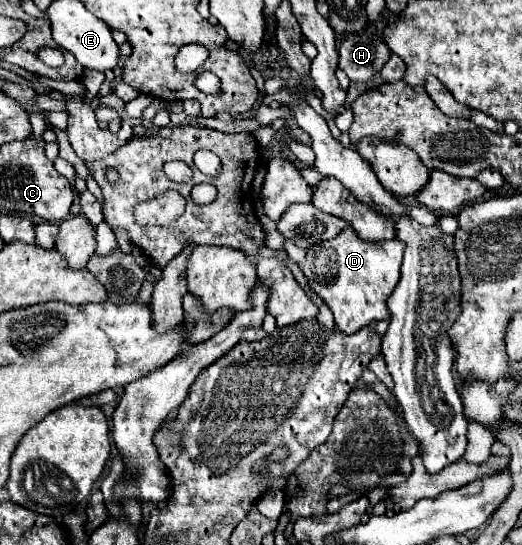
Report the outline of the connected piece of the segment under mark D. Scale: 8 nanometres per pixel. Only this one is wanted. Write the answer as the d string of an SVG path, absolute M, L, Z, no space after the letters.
M351 227L343 229L339 237L323 241L307 249L305 261L299 265L309 281L309 287L323 297L335 315L335 327L341 333L357 333L371 321L389 319L387 299L401 277L401 257L405 245L399 239L367 243Z

